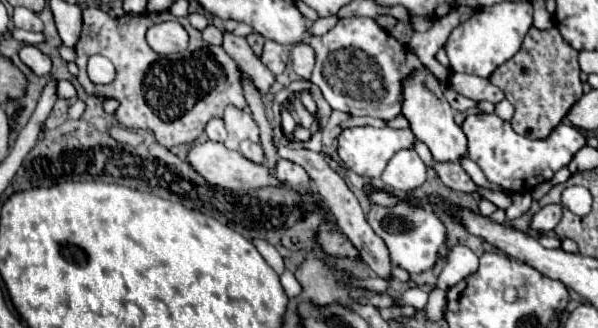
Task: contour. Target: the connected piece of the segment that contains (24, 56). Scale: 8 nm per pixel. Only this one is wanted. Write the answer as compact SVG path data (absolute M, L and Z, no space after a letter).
M25 45L25 47L19 51L19 57L21 57L21 61L23 61L27 67L31 67L37 75L45 75L45 73L51 71L51 59L49 59L45 53L41 53L35 45Z

